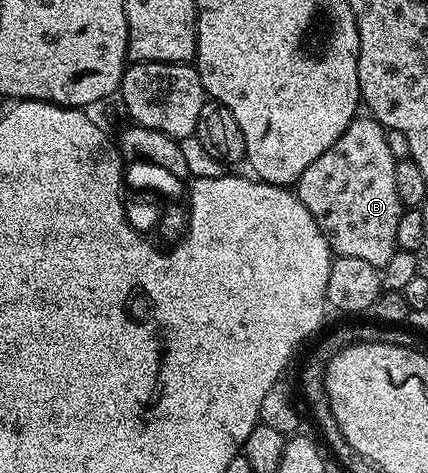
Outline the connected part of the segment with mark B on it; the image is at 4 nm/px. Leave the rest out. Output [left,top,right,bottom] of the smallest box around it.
[295,116,403,270]

